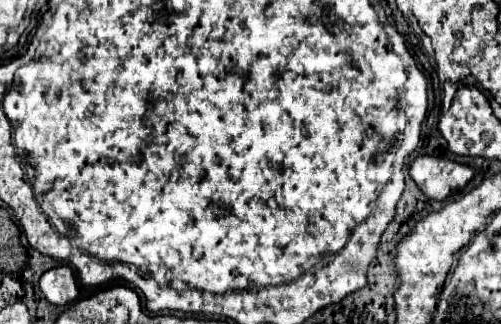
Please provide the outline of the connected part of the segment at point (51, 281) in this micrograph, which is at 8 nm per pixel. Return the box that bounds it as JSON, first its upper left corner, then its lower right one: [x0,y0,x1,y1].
[42,266,78,306]

